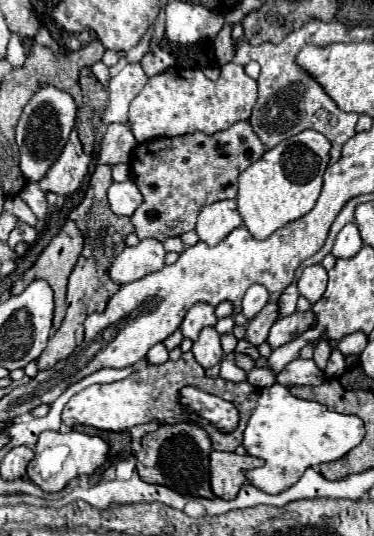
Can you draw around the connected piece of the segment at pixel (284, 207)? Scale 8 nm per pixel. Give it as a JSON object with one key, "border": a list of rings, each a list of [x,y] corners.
{"border":[[[305,130],[267,150],[257,162],[239,174],[237,212],[253,238],[269,238],[275,230],[305,216],[315,206],[329,164],[329,148],[331,144],[323,134]]]}

